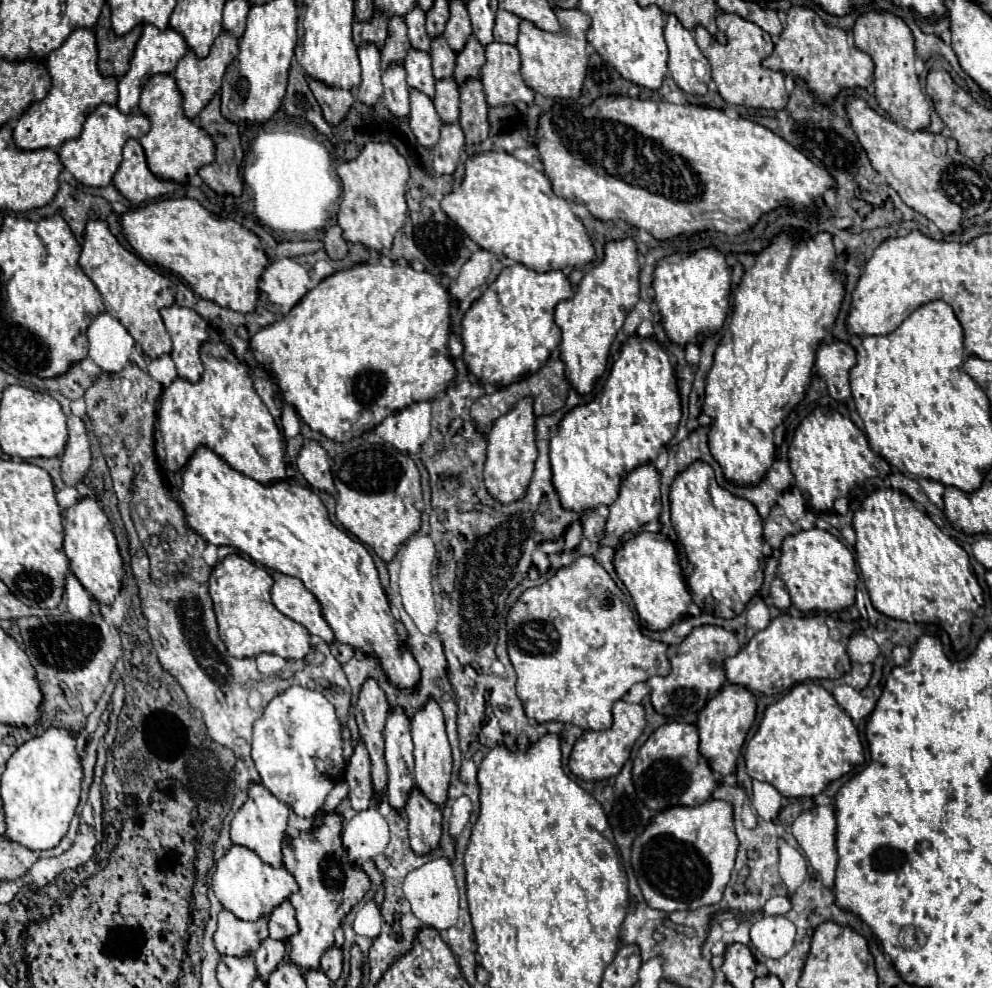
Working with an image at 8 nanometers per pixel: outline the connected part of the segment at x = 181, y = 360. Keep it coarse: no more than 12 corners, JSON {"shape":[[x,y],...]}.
{"shape":[[172,304],[160,310],[178,376],[198,382],[208,322]]}

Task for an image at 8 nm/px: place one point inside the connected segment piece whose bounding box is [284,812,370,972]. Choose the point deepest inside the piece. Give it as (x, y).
(329, 885)

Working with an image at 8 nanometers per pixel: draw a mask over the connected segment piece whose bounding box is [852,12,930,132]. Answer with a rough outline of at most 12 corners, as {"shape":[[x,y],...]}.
{"shape":[[868,12],[856,48],[874,60],[876,102],[906,130],[928,130],[914,36],[894,14]]}

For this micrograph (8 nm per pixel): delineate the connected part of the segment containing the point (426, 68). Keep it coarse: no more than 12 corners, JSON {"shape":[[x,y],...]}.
{"shape":[[410,48],[408,86],[434,100],[430,54]]}

